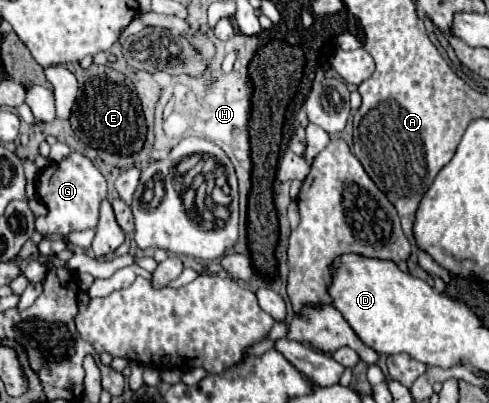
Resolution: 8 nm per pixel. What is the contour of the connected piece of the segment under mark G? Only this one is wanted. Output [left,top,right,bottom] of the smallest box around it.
[36,153,108,235]

